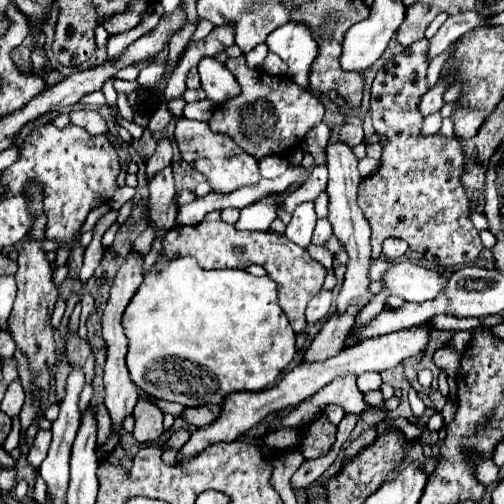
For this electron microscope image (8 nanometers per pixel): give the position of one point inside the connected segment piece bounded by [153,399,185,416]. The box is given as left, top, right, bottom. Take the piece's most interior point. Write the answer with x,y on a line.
172,408

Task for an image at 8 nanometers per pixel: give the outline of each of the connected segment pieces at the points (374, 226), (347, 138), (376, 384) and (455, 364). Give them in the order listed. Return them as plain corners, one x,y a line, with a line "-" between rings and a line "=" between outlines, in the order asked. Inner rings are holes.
427,38
413,42
407,50
393,56
375,76
371,86
371,112
373,112
373,128
379,134
387,136
387,146
383,148
381,162
377,170
363,178
359,184
359,208
363,208
365,218
371,224
371,246
373,260
381,254
381,244
385,238
401,238
409,244
411,250
421,252
427,260
437,260
439,266
455,266
473,262
483,250
479,230
471,222
471,202
461,184
461,174
465,172
465,150
457,138
443,144
441,134
433,134
423,138
421,124
423,114
419,112
421,96
427,92
427,68
429,58
425,54
429,46
=
343,124
341,126
341,140
347,142
351,148
363,142
363,130
359,126
351,126
351,124
=
365,372
357,377
357,386
364,394
372,390
378,390
381,384
381,376
376,372
=
439,348
433,354
433,364
443,368
445,372
457,372
459,370
459,360
461,360
461,354
453,352
449,348

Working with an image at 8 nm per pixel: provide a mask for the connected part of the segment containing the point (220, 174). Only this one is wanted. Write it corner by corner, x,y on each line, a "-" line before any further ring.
189,118
177,120
175,140
183,160
191,164
197,172
207,176
211,190
227,194
247,184
257,184
261,179
258,160
255,160
251,154
245,154
245,150
241,150
227,134
215,134
207,122
189,120

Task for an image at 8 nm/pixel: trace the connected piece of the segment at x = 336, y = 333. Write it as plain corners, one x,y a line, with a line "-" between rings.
349,306
347,314
329,318
321,332
315,336
311,346
305,350
301,362
325,362
327,358
337,356
345,348
345,334
349,334
353,320
357,316
357,306

